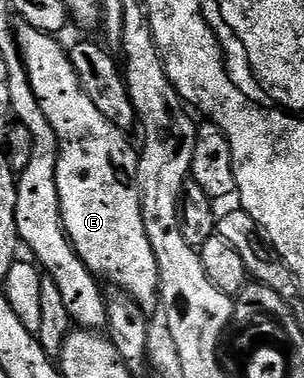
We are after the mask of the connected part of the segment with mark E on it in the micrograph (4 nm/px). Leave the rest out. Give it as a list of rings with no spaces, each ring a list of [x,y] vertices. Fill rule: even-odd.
[[[19,22],[16,27],[18,52],[22,54],[22,64],[26,67],[28,81],[32,85],[32,93],[36,93],[36,101],[40,105],[43,117],[50,123],[53,138],[56,140],[56,189],[60,197],[62,223],[66,227],[66,236],[76,249],[80,261],[88,265],[88,269],[99,280],[111,279],[113,286],[126,292],[146,312],[150,313],[159,306],[160,269],[156,265],[156,253],[152,253],[152,245],[148,245],[148,233],[144,233],[144,217],[142,216],[142,198],[138,192],[138,151],[130,148],[123,132],[88,97],[88,93],[80,85],[80,77],[76,77],[76,69],[72,69],[69,50],[61,47],[53,35],[45,35],[40,29],[32,29],[32,25]]]

